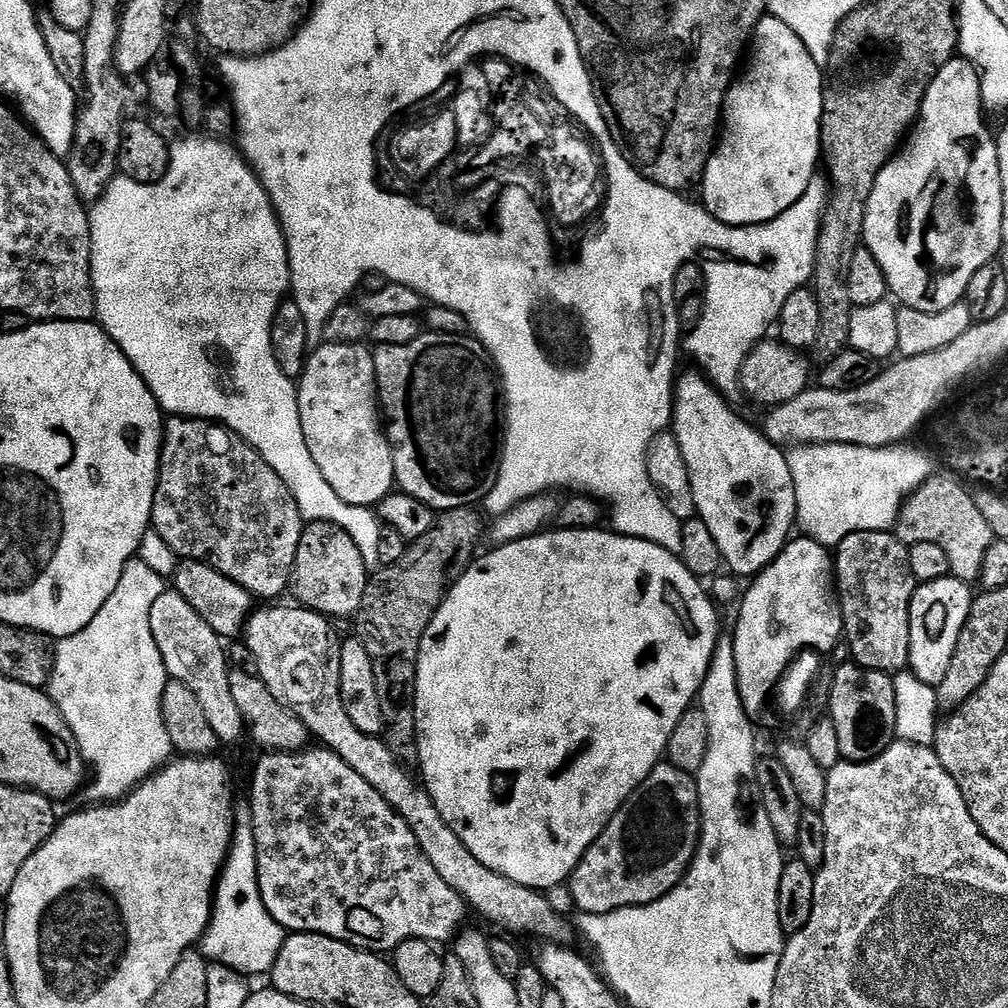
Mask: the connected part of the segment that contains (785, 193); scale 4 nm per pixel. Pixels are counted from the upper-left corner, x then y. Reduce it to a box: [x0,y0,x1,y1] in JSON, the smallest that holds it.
[702,15,826,224]

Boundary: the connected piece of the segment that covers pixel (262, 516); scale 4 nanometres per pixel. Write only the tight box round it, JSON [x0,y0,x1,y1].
[152,416,306,598]

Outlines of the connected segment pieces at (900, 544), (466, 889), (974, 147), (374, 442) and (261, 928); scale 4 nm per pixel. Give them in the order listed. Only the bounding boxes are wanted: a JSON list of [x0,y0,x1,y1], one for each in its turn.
[[834,530,918,674],[246,606,565,942],[866,58,1006,312],[298,342,397,509],[202,855,286,977]]

